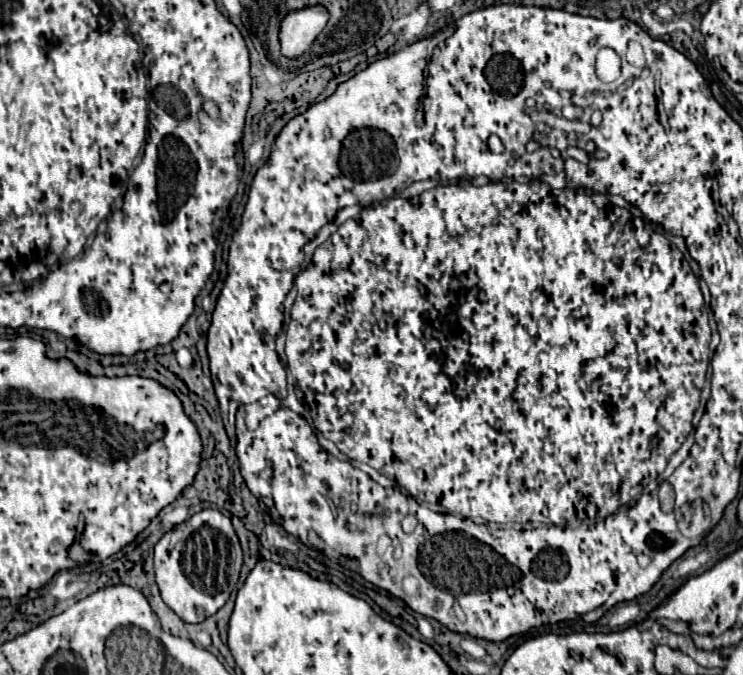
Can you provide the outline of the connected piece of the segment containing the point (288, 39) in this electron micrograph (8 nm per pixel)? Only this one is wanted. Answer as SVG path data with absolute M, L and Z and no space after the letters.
M306 7L300 11L288 13L280 25L282 55L288 59L298 59L318 39L318 37L306 37L306 35L320 35L326 23L328 23L328 11L322 7Z

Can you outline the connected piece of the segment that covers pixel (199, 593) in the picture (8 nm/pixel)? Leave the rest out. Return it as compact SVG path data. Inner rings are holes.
M218 509L194 513L188 521L164 533L154 547L156 583L164 603L186 623L214 615L230 597L242 567L242 547L230 517Z

